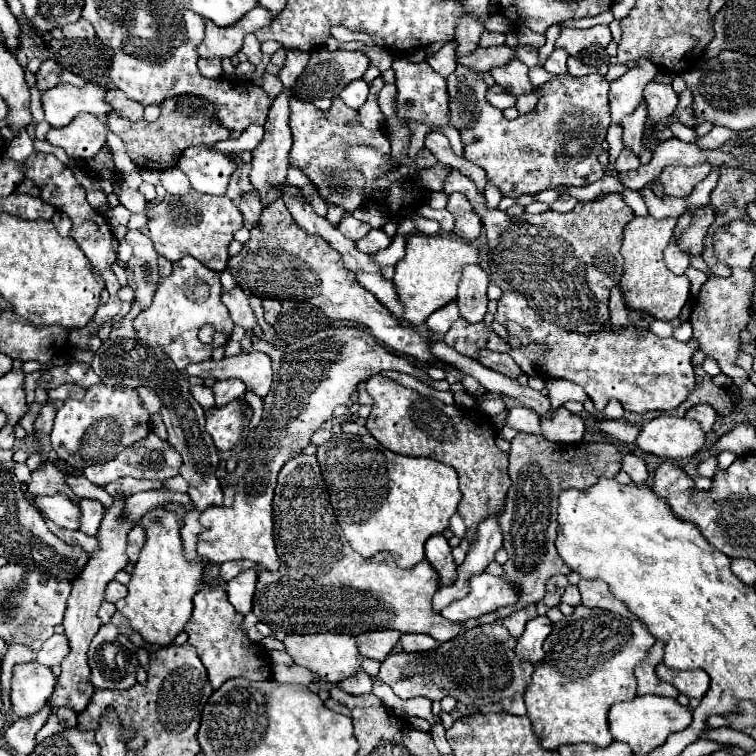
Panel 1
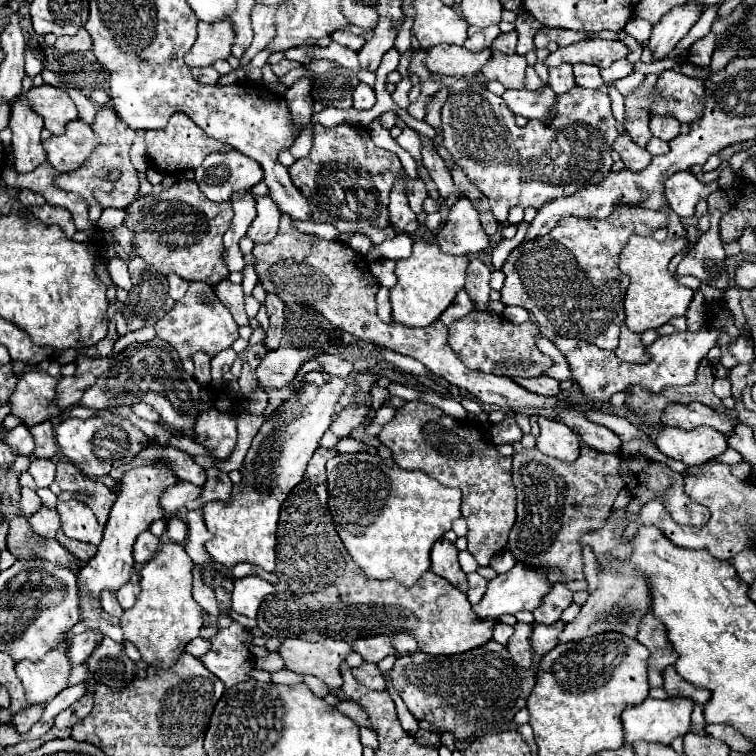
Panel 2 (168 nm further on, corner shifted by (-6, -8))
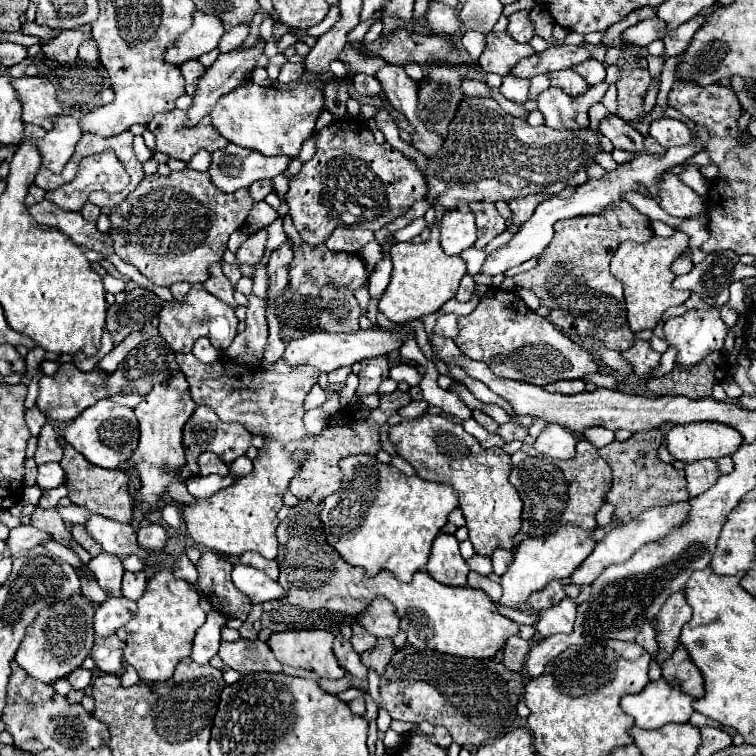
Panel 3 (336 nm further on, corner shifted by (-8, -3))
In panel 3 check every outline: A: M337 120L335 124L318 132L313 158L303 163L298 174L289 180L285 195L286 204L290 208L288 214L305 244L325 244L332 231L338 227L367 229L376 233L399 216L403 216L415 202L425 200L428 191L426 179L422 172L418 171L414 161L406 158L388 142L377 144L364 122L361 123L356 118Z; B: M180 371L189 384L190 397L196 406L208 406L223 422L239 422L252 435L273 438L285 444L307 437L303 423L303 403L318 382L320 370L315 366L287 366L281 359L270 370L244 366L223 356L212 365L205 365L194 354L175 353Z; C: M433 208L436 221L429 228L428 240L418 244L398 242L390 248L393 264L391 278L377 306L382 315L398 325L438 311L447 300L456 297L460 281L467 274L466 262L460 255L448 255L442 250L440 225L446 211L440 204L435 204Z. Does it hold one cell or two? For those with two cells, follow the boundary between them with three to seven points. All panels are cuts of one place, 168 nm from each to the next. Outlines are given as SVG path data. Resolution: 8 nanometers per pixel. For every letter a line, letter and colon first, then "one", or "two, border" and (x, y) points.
A: one
B: one
C: one

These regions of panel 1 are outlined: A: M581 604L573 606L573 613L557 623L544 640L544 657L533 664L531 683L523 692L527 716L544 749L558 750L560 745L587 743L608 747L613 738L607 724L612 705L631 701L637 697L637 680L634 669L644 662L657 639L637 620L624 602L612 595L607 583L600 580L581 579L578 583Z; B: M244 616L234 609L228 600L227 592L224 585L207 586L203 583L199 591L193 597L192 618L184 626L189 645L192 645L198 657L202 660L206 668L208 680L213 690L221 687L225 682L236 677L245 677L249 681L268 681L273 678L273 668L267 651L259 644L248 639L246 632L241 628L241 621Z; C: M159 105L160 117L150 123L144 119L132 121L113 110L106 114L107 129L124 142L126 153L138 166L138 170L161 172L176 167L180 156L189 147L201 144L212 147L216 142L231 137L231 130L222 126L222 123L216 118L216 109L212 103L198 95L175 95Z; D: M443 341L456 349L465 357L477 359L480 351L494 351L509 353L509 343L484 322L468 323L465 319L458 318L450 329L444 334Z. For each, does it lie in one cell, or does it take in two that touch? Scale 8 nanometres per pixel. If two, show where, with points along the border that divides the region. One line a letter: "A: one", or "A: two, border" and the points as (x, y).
A: two, border (580, 604), (609, 608), (617, 613), (636, 619)
B: one
C: one
D: one

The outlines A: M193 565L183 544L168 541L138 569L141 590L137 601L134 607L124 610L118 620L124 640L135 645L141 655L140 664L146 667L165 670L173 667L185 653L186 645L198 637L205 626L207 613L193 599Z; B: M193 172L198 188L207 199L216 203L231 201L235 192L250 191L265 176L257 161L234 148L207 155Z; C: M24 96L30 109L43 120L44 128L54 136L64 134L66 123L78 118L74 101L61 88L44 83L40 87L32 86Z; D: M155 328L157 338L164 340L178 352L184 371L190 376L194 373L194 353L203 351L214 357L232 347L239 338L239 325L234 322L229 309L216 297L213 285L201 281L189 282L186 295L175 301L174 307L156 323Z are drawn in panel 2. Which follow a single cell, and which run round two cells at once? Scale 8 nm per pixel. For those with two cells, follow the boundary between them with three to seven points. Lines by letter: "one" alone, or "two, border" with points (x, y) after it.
A: one
B: one
C: one
D: one

